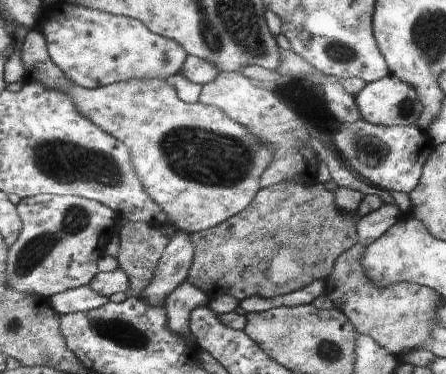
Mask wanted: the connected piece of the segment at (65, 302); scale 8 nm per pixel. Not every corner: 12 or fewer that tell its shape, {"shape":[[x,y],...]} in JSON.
{"shape":[[87,285],[50,296],[58,314],[99,309],[110,299]]}

